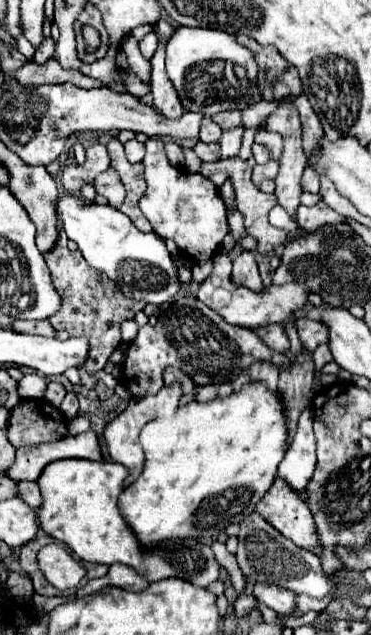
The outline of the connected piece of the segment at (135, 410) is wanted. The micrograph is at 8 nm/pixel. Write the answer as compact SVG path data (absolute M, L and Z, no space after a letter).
M171 384L171 386L163 386L155 396L145 396L141 400L133 398L129 402L129 408L119 414L113 422L109 422L103 430L103 440L105 440L105 448L107 448L107 456L109 460L113 462L119 462L123 464L127 470L129 470L129 478L125 480L127 484L133 482L139 472L143 470L143 462L145 462L145 456L143 456L143 450L141 450L141 444L139 444L139 432L141 428L149 422L149 420L155 420L155 418L165 418L165 416L171 416L175 410L177 410L177 402L181 398L181 388L179 384Z

